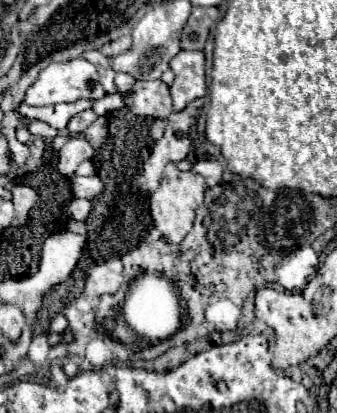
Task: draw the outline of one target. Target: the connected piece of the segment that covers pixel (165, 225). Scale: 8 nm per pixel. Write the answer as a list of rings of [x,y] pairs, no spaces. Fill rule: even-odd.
[[[176,163],[166,165],[160,187],[150,197],[150,215],[162,237],[166,237],[170,243],[180,243],[188,235],[194,223],[194,213],[204,203],[204,191],[206,191],[204,177],[200,177],[194,171],[180,171]]]

